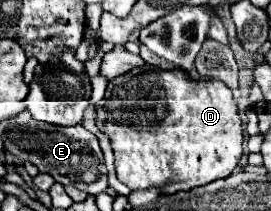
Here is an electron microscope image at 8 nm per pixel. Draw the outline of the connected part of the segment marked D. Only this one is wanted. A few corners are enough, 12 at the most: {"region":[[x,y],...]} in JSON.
{"region":[[153,65],[97,107],[117,179],[189,191],[233,173],[231,89]]}

